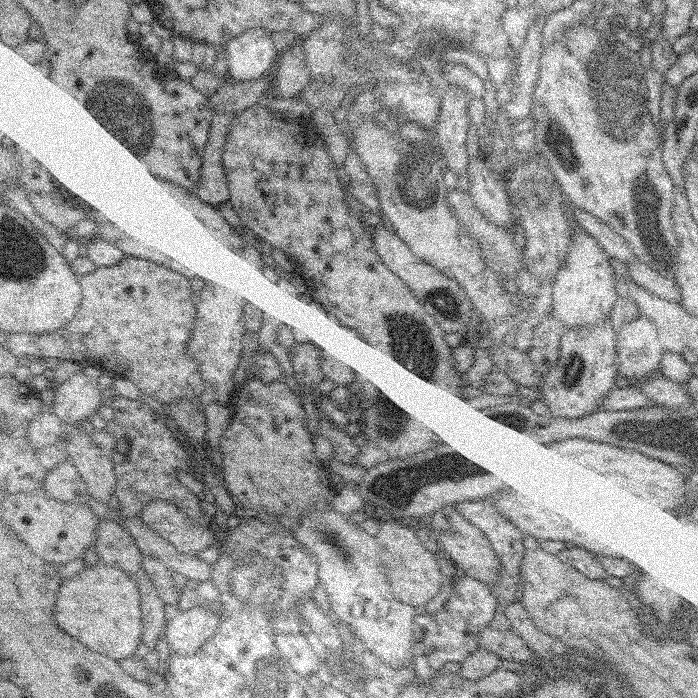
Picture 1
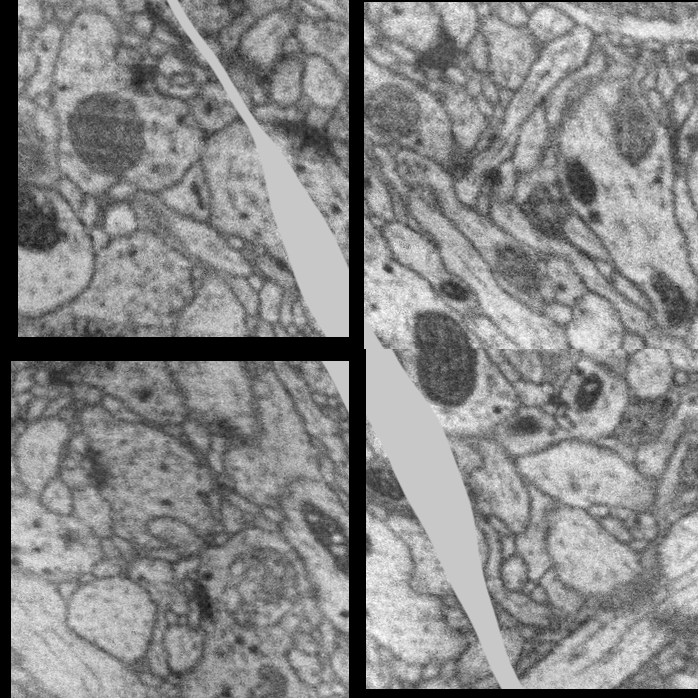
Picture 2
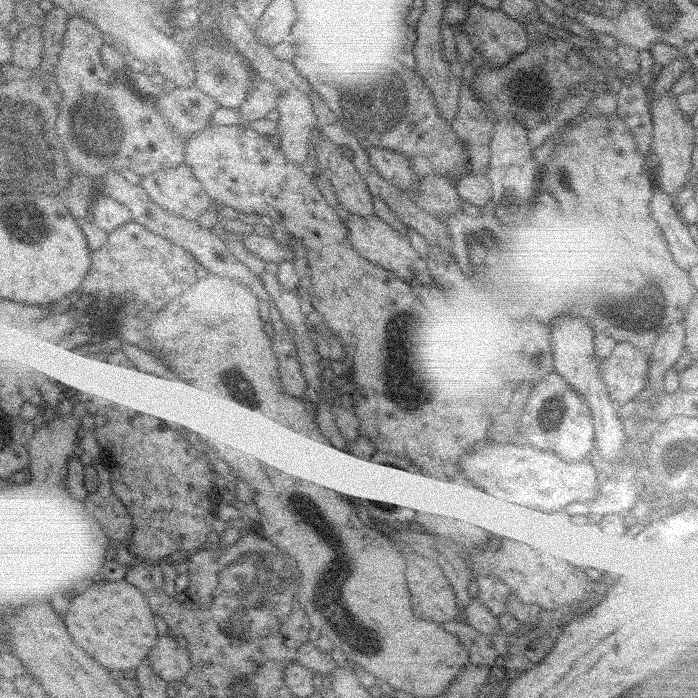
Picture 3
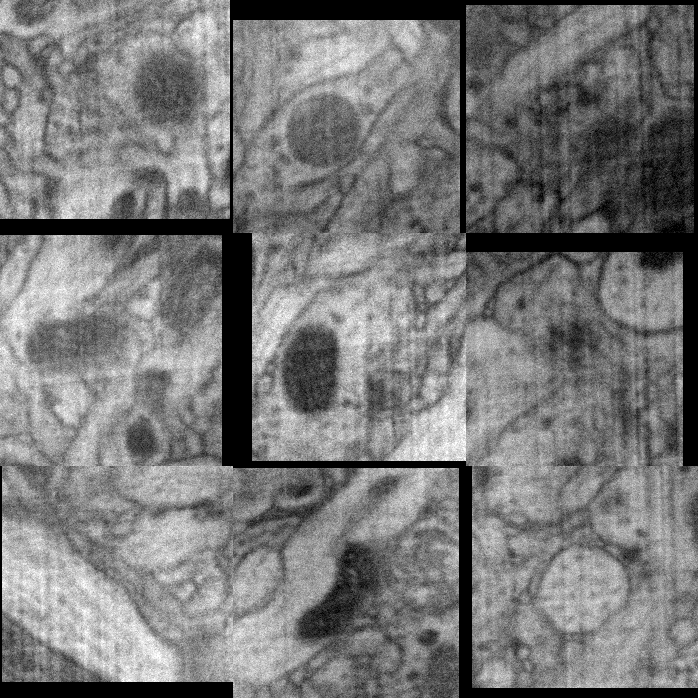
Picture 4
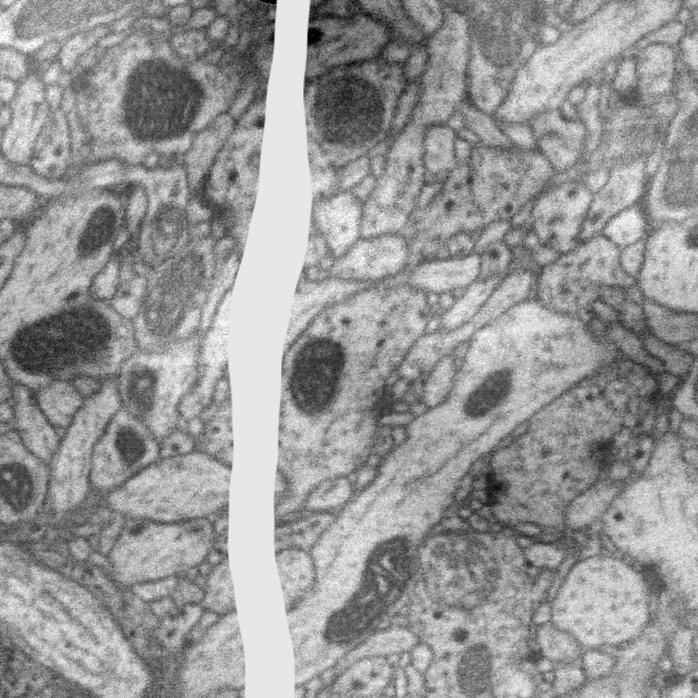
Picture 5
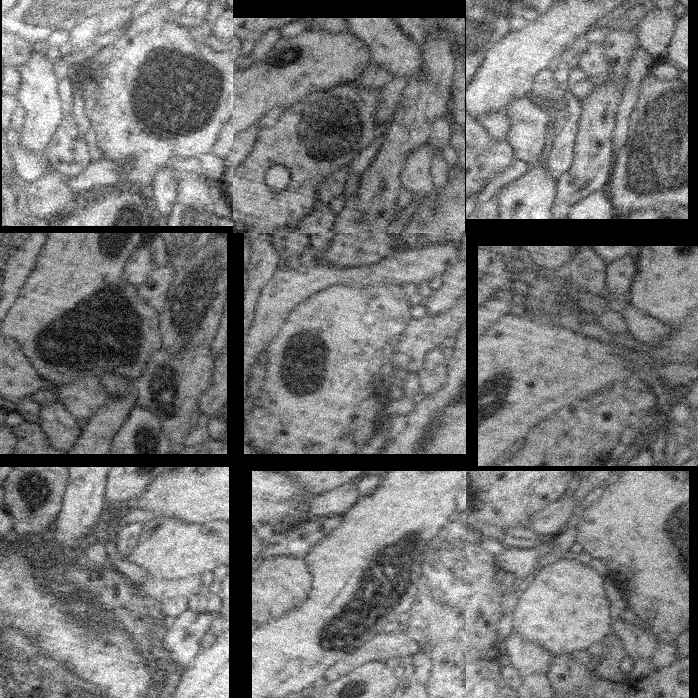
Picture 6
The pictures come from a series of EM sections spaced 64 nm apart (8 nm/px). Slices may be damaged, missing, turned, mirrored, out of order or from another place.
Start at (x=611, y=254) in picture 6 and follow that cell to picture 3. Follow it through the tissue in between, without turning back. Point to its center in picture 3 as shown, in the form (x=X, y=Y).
(x=110, y=214)

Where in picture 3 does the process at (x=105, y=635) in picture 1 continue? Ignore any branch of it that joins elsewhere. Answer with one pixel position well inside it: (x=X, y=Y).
(x=116, y=622)

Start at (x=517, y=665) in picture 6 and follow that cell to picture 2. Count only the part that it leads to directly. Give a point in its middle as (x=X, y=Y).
(x=185, y=645)

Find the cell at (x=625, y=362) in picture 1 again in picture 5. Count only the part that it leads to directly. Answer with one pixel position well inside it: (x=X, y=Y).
(x=58, y=403)

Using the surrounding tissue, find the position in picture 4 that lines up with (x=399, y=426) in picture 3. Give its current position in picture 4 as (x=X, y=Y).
(x=321, y=435)

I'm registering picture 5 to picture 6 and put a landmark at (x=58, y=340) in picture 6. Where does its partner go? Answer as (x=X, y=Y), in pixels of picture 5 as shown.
(x=34, y=351)

